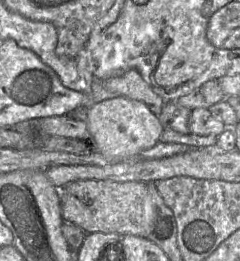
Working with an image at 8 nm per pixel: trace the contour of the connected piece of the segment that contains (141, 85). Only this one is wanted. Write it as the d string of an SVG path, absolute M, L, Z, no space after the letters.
M135 69L107 80L99 80L104 87L129 99L143 102L156 116L161 114L165 100L156 94Z

